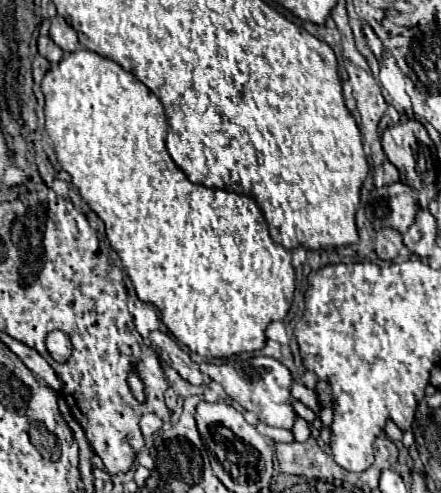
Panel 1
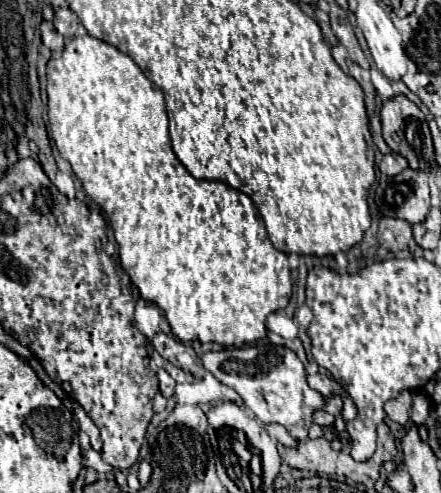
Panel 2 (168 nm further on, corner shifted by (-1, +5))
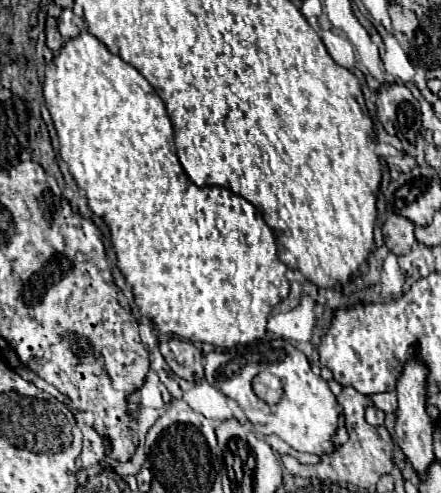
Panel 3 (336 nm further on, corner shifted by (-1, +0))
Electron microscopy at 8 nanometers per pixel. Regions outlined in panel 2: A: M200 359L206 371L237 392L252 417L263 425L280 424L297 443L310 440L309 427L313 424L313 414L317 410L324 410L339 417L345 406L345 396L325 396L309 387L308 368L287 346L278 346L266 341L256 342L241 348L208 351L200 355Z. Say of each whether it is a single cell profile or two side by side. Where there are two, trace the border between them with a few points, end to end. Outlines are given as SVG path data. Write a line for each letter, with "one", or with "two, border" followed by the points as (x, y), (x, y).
A: one

